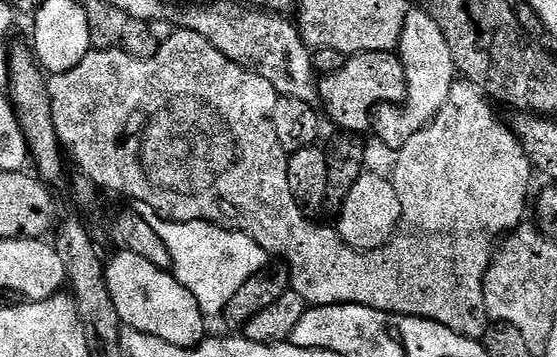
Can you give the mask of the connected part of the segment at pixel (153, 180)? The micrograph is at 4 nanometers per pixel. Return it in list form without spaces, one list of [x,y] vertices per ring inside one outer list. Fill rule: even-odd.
[[[176,29],[175,34],[162,39],[157,53],[151,58],[134,58],[132,54],[126,54],[124,50],[105,50],[93,48],[73,68],[64,74],[54,75],[48,81],[51,107],[53,108],[53,128],[57,128],[59,145],[64,151],[75,157],[75,162],[80,166],[82,173],[95,181],[100,191],[112,190],[115,194],[124,194],[135,202],[144,202],[148,211],[168,218],[171,222],[211,222],[215,226],[224,226],[226,230],[240,230],[242,234],[248,234],[257,244],[261,244],[268,255],[275,256],[282,250],[287,250],[285,264],[291,270],[291,289],[295,290],[311,306],[364,306],[380,310],[386,314],[400,314],[410,318],[424,318],[430,322],[441,324],[453,332],[457,332],[466,338],[482,340],[487,334],[489,319],[485,306],[485,292],[483,281],[487,270],[491,267],[491,259],[495,257],[495,251],[500,245],[501,239],[512,233],[524,221],[523,213],[528,213],[527,193],[531,190],[531,174],[533,167],[531,158],[523,150],[514,129],[507,126],[499,119],[499,114],[494,110],[486,94],[473,85],[470,80],[457,80],[449,92],[449,100],[445,100],[445,108],[437,112],[437,116],[413,140],[409,140],[403,146],[398,147],[395,158],[395,174],[393,181],[397,188],[397,196],[401,200],[401,220],[394,238],[380,250],[354,250],[345,240],[339,237],[338,229],[334,225],[318,226],[315,220],[304,214],[297,204],[297,200],[291,197],[289,180],[288,152],[281,148],[281,140],[277,140],[277,128],[273,128],[271,110],[277,108],[277,100],[281,97],[273,84],[265,80],[259,74],[239,66],[233,60],[229,60],[209,40],[205,40],[197,32]]]

